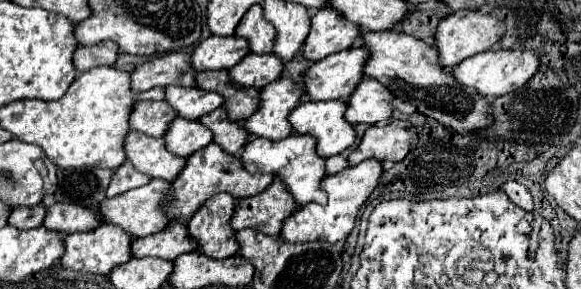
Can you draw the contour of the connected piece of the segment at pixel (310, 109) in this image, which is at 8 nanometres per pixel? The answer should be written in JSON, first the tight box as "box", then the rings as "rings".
{"box":[288,100,356,158],"rings":[[[344,100],[304,102],[290,112],[288,120],[292,124],[292,132],[316,136],[318,156],[330,158],[342,154],[356,140],[352,124],[344,120],[344,110]]]}

